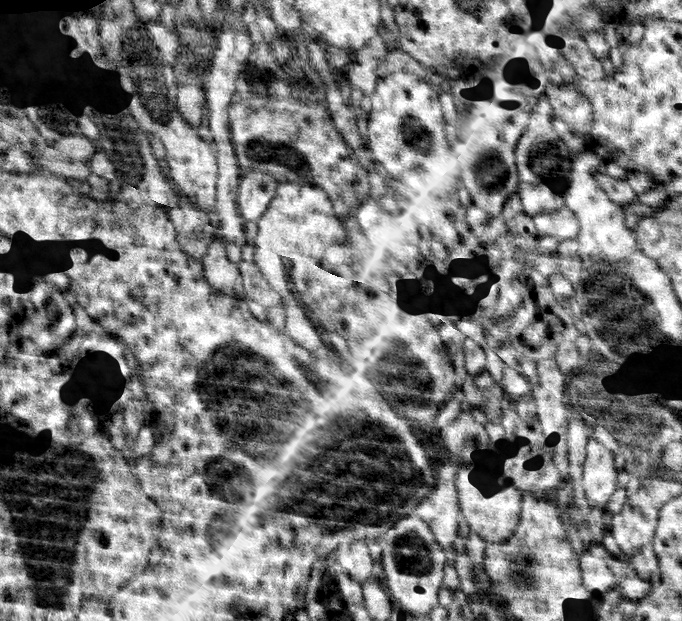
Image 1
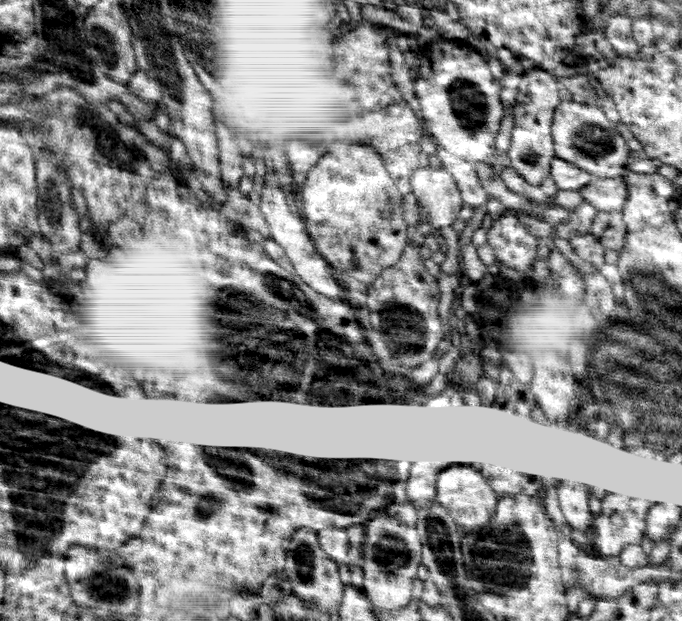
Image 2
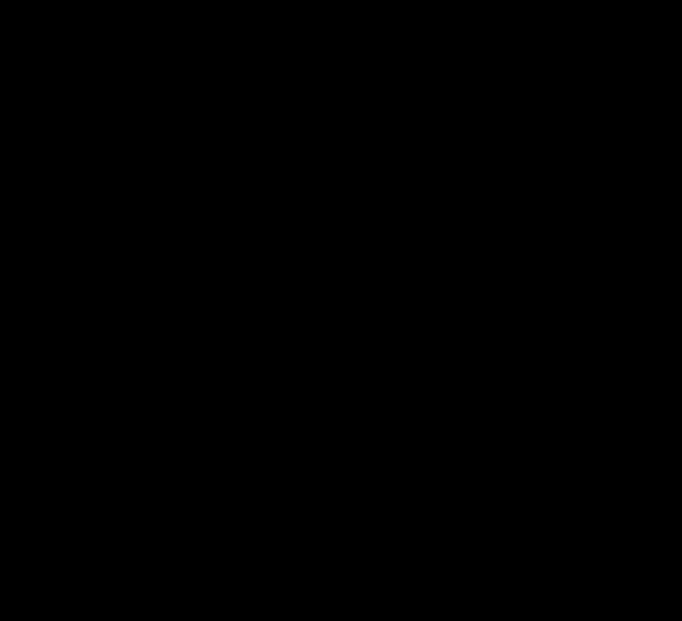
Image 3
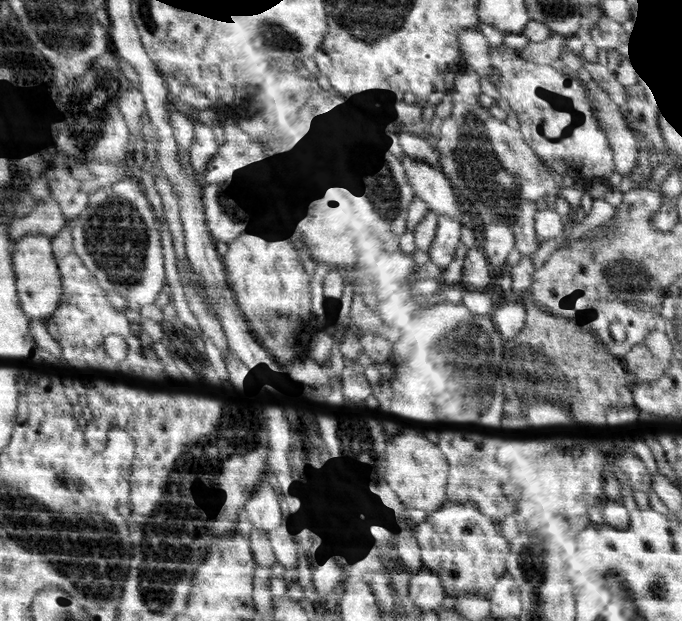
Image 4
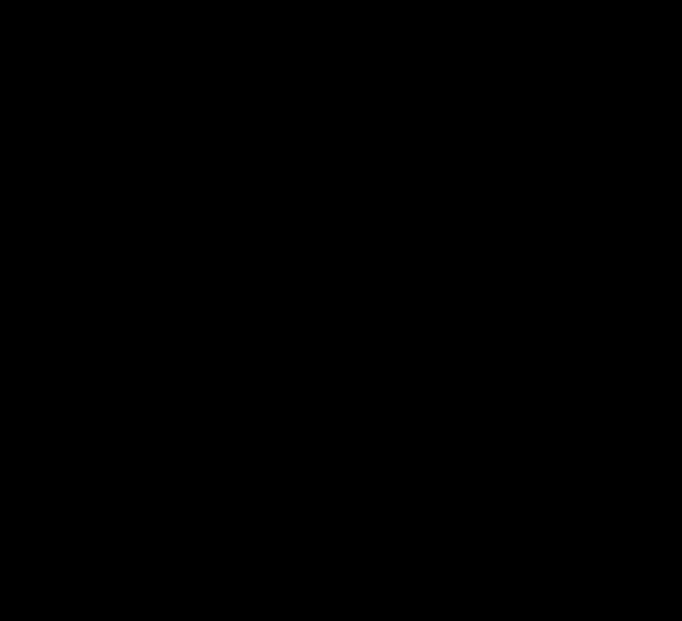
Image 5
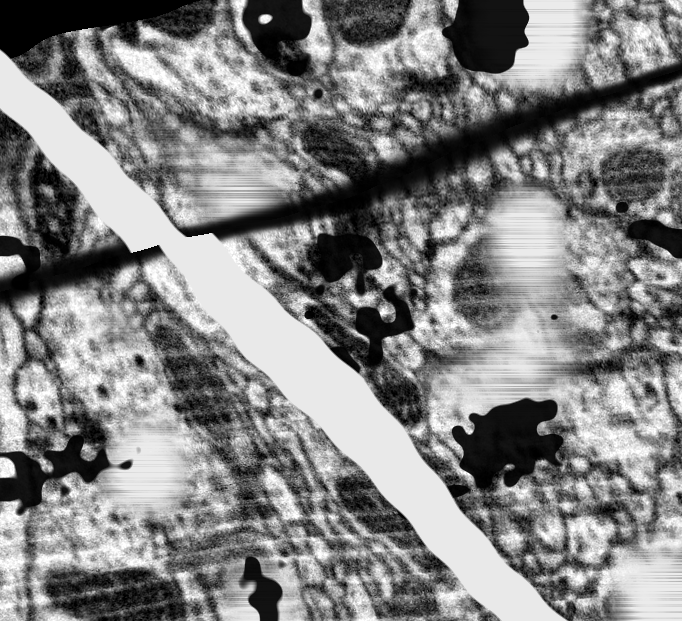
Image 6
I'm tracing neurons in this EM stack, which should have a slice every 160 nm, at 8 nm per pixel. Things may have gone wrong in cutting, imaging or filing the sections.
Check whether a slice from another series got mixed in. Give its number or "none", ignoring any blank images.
none

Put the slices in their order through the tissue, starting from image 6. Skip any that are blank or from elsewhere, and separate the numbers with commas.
6, 4, 2, 1

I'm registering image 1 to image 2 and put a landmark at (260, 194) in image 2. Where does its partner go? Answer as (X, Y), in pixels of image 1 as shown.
(253, 254)

